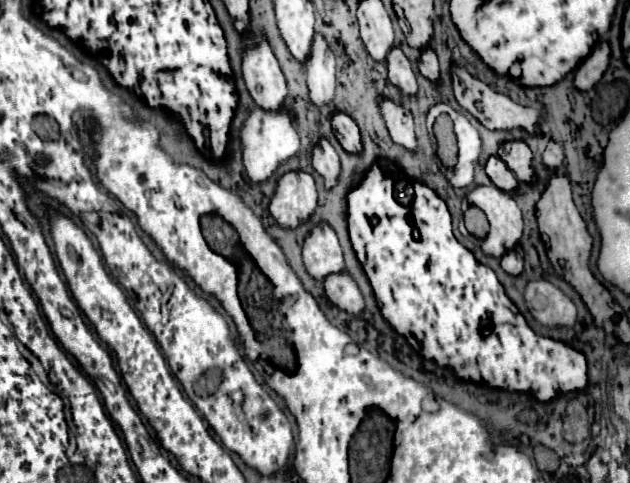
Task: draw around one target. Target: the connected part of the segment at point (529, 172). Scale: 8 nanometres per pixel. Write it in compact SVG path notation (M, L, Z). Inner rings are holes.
M524 141L502 143L498 149L498 157L508 165L510 171L514 171L514 175L520 181L524 181L524 183L536 181L536 175L532 169L532 153Z

